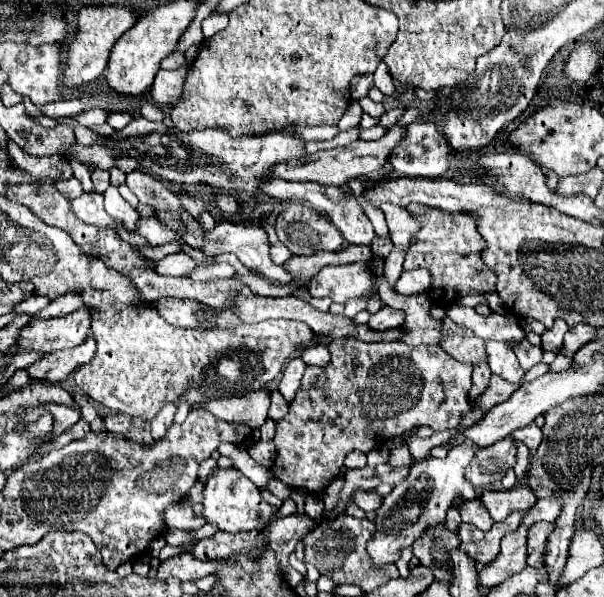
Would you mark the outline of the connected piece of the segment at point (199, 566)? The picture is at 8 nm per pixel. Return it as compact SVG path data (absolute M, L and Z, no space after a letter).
M180 554L174 558L168 558L160 562L158 566L158 578L166 580L170 576L180 578L180 580L196 580L202 576L208 576L214 572L214 564L210 562L200 562L192 554Z

